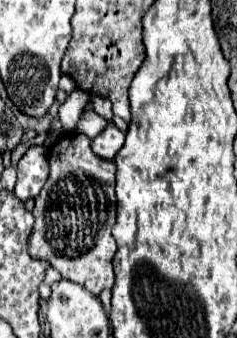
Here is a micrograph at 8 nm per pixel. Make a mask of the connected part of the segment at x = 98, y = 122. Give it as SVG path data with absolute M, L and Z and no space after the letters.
M87 111L87 113L81 115L79 123L75 125L75 131L87 135L89 139L93 139L93 137L97 137L97 135L105 129L105 125L107 125L107 121L105 121L103 117L99 117L99 115L93 113L93 111Z

